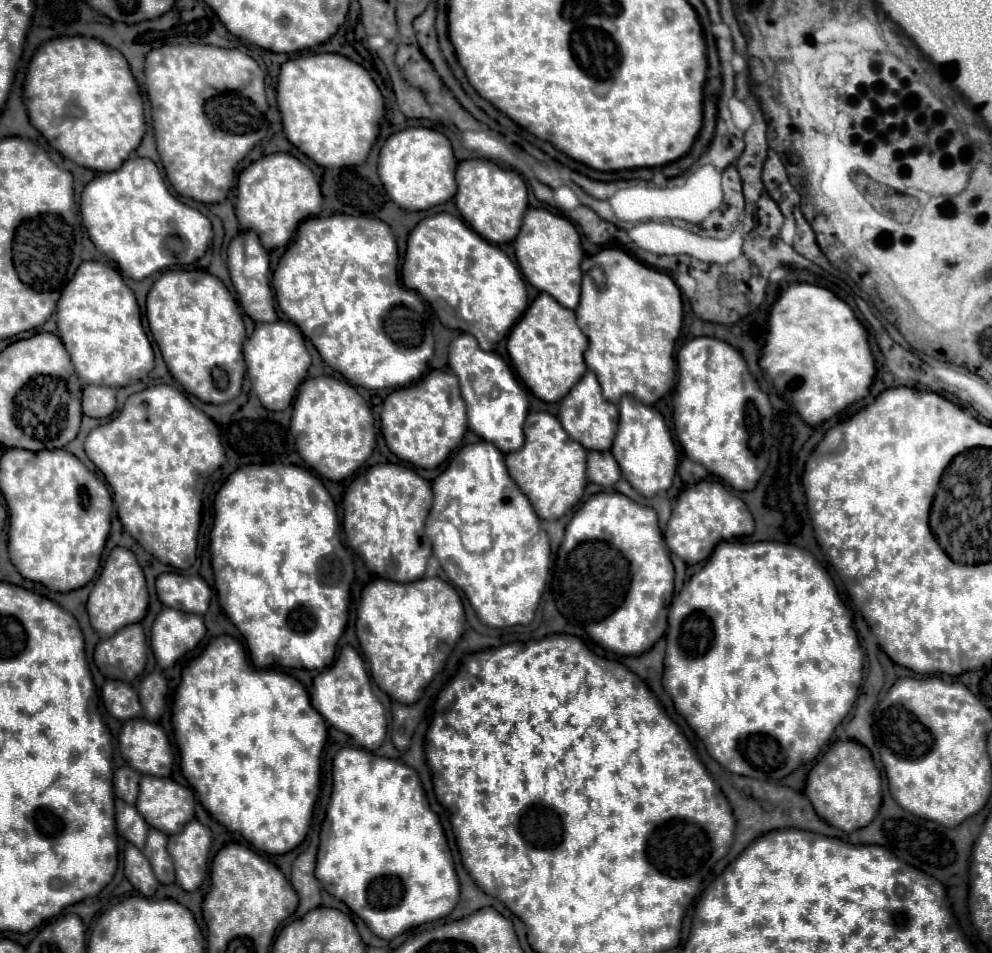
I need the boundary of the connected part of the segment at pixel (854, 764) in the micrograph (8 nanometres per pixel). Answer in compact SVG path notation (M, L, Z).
M855 740L837 742L809 772L805 796L827 824L843 832L853 832L871 824L881 806L881 772L873 764L871 752L863 744Z

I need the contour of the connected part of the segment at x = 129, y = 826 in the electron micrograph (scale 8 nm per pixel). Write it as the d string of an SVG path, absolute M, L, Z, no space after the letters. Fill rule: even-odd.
M115 800L115 818L117 818L117 828L119 832L131 842L135 844L139 850L143 850L149 826L143 820L143 816L139 816L137 808L123 802L123 800Z

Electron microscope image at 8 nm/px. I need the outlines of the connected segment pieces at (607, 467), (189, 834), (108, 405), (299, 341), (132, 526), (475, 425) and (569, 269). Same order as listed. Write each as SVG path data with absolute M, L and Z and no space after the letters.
M589 452L587 456L587 478L599 486L611 488L619 478L621 470L611 452Z
M191 820L179 834L169 836L167 850L175 864L177 884L187 892L197 890L207 876L211 830L197 820Z
M85 386L83 388L83 414L91 418L107 418L117 406L113 388Z
M269 322L257 324L253 336L243 346L243 356L247 362L247 376L251 388L267 410L285 410L293 402L299 384L305 380L311 366L311 354L305 348L305 338L293 322Z
M159 384L129 396L117 418L91 430L85 440L85 452L113 488L113 504L117 506L123 528L145 548L145 552L153 554L163 564L187 570L195 562L197 552L203 488L207 478L225 460L217 424L195 408L175 386Z
M461 334L449 346L449 368L459 378L461 394L463 394L463 400L467 404L469 428L477 436L481 436L483 440L495 444L503 454L519 450L523 446L523 440L525 440L525 436L523 436L523 422L525 422L525 416L529 412L529 398L527 398L527 390L517 380L517 376L513 374L513 370L509 368L509 364L501 356L497 356L493 352L481 350L479 344L477 344L477 340L471 334Z
M529 208L519 236L512 242L515 261L525 280L541 292L551 294L561 306L575 310L581 296L581 260L583 248L577 228L563 216L545 208Z

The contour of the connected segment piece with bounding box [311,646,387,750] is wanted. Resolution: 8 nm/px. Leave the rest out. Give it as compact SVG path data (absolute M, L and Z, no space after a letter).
M343 646L339 658L331 664L331 668L325 668L321 674L315 676L311 704L321 712L321 716L331 726L353 736L355 742L365 750L377 750L385 740L387 734L385 708L371 690L371 680L367 676L363 658L351 646Z

